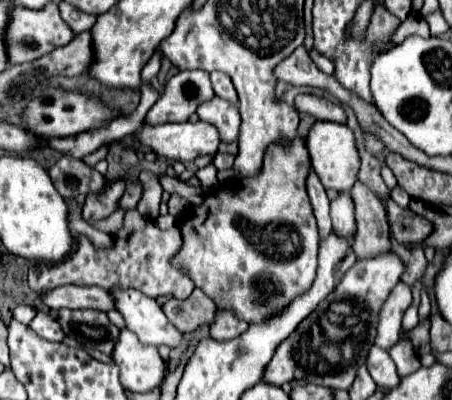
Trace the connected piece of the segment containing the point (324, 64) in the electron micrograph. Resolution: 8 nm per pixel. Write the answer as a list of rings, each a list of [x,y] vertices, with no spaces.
[[[312,50],[312,60],[318,64],[318,68],[322,70],[322,72],[326,72],[326,74],[332,74],[334,72],[334,62],[330,60],[330,58],[326,58],[326,56],[322,56],[322,54],[318,54],[316,50]]]

